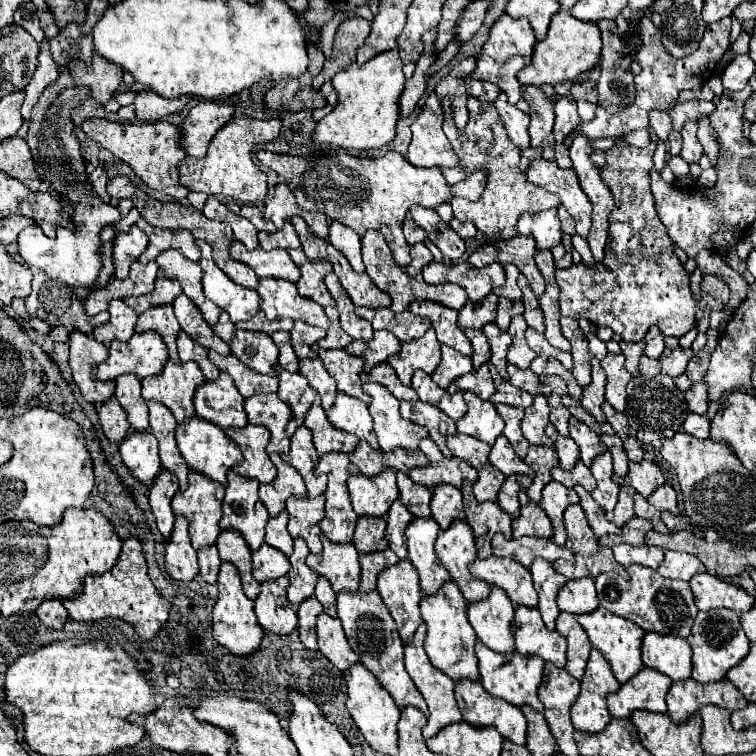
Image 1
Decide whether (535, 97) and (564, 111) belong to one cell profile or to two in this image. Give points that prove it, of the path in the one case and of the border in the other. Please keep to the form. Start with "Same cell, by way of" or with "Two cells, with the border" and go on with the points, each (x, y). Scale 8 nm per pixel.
Two cells, with the border (555, 103), (555, 123), (553, 126), (555, 144)

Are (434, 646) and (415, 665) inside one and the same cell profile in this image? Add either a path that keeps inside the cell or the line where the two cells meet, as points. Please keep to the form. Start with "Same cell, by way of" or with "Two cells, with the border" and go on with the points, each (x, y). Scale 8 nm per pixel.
Two cells, with the border (423, 624), (425, 624), (426, 628), (424, 641), (425, 656), (428, 656), (429, 664), (432, 664), (433, 668), (437, 669), (437, 672), (445, 675)

